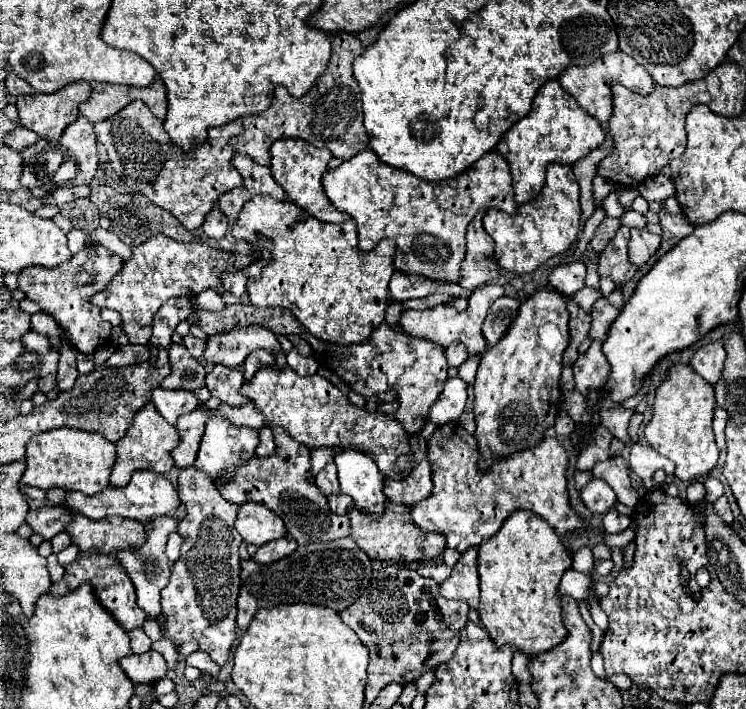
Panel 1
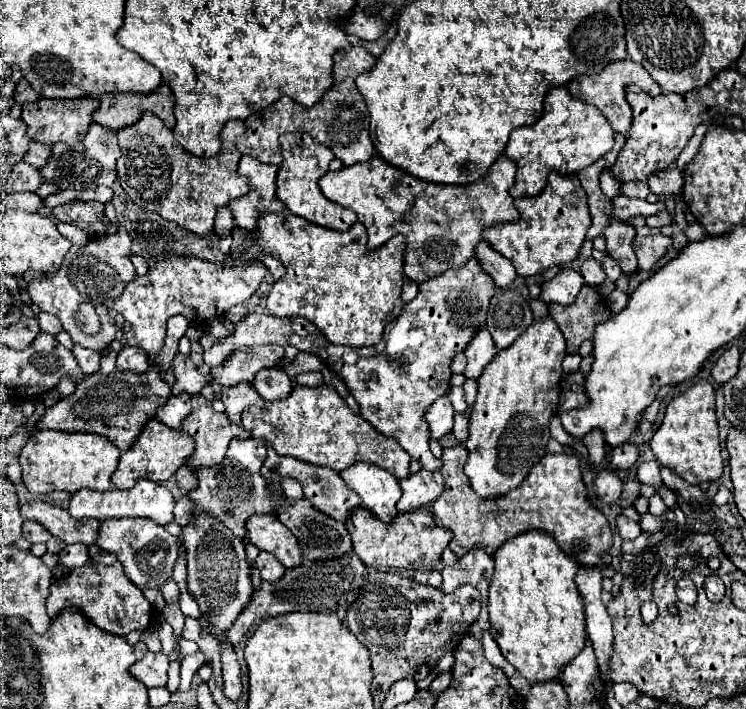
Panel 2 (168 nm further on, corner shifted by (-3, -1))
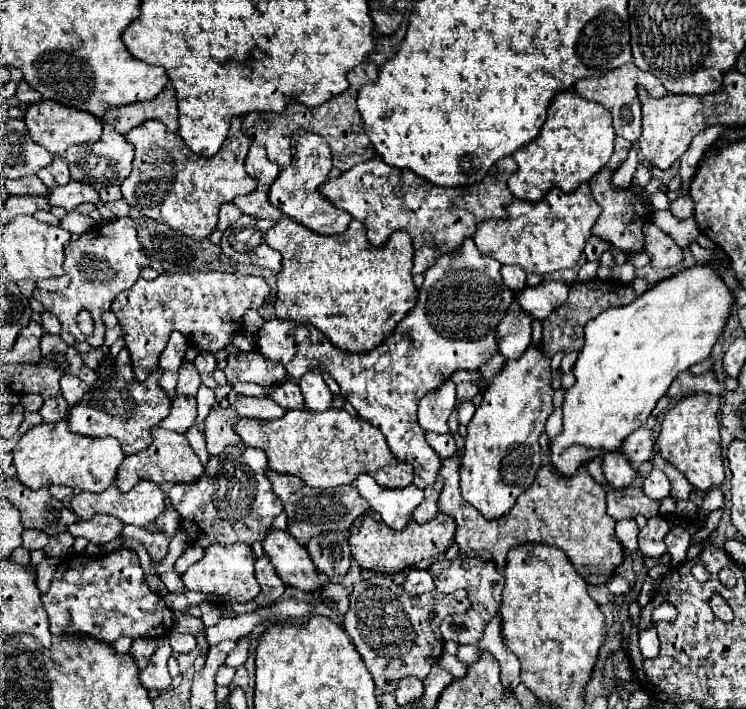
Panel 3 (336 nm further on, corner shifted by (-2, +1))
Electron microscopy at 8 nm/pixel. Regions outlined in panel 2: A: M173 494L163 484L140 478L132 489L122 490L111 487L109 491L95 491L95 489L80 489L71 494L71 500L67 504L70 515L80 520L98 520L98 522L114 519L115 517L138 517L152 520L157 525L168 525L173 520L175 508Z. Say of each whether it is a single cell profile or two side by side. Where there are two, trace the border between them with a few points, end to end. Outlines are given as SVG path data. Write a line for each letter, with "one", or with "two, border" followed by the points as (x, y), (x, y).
A: one

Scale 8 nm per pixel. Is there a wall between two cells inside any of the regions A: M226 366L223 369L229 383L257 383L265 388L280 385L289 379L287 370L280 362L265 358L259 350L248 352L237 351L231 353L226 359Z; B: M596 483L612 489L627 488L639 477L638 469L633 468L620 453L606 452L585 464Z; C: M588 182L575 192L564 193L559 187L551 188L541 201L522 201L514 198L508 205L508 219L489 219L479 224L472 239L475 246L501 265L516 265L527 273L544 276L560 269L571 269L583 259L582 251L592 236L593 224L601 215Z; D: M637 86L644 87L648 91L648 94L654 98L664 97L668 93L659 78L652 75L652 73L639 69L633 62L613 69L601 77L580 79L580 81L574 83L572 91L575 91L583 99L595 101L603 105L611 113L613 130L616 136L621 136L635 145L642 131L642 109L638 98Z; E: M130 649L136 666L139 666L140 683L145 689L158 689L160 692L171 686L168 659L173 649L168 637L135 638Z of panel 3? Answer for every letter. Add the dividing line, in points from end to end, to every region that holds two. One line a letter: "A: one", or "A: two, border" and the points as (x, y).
A: one
B: two, border (602, 455), (601, 469), (606, 484)
C: one
D: one
E: two, border (157, 639), (157, 645), (150, 655), (148, 663), (140, 670)

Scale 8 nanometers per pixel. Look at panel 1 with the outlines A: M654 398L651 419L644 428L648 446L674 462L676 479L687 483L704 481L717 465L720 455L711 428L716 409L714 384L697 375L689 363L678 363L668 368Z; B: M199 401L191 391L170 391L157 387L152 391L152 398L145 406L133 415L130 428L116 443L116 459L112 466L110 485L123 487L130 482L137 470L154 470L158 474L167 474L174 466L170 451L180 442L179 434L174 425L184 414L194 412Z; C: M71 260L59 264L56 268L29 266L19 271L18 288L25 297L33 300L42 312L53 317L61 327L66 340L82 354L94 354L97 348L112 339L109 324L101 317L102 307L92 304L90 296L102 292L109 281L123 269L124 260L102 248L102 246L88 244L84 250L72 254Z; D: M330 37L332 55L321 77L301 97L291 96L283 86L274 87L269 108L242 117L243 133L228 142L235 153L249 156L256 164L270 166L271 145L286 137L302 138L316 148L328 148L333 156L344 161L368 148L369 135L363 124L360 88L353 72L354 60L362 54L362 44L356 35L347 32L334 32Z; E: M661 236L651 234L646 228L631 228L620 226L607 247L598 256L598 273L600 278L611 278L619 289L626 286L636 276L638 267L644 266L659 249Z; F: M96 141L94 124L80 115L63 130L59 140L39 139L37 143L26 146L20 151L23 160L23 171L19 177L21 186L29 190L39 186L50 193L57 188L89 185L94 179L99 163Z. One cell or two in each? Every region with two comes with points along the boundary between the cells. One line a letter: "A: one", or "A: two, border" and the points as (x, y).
A: one
B: two, border (150, 400), (158, 413), (173, 425)
C: one
D: one
E: two, border (630, 229), (627, 255), (628, 259), (637, 267)
F: one

